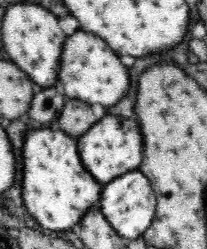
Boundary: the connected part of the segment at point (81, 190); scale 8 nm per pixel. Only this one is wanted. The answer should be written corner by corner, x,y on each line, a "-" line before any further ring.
33,127
23,147
23,161
22,199
42,229
73,231
84,215
101,208
104,185
86,171
78,153
78,143
66,133

